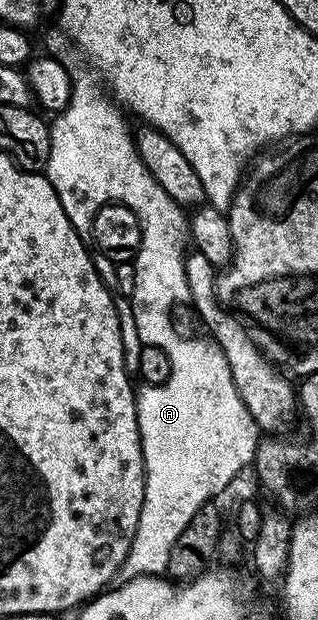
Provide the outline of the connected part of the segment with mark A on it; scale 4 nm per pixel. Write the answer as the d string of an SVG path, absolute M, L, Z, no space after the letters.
M75 92L69 101L69 109L62 110L60 114L52 119L49 127L49 135L51 136L51 156L47 160L43 171L49 183L55 188L55 192L59 196L59 204L63 204L63 212L67 212L67 220L71 220L71 224L75 228L75 232L82 236L89 236L93 233L93 221L99 212L99 208L108 206L111 202L120 202L122 206L131 208L131 212L135 212L135 216L141 222L141 247L137 253L137 257L133 262L135 268L135 288L131 295L133 301L133 326L137 329L138 343L141 346L154 346L155 348L163 348L163 352L167 352L167 360L171 360L171 376L167 376L167 380L161 386L142 385L136 391L137 399L137 423L139 424L139 432L141 433L141 451L145 457L145 503L143 504L143 512L139 516L139 528L135 532L135 540L131 544L129 554L125 558L125 562L121 565L119 574L122 579L142 578L144 574L155 574L158 576L164 575L167 571L167 560L171 556L171 544L175 544L175 540L179 540L179 536L183 532L183 528L187 528L187 524L191 524L191 516L195 516L195 512L199 512L201 506L206 505L216 496L220 490L225 490L233 482L233 477L244 468L245 465L252 463L257 456L257 444L259 441L259 429L251 412L247 412L247 408L243 404L243 400L239 396L239 392L235 388L235 380L231 380L231 368L227 364L227 360L223 356L223 352L217 347L216 342L208 337L202 338L181 338L179 331L173 327L173 318L169 315L169 309L172 306L177 306L180 302L183 304L189 302L189 288L187 286L187 272L185 271L185 260L187 257L187 249L185 250L185 242L187 246L187 214L182 207L177 205L177 202L171 198L156 182L155 178L148 171L147 166L140 159L140 154L137 151L137 146L134 142L134 131L129 131L129 126L125 123L125 118L121 115L121 110L108 98L105 94L81 94Z

